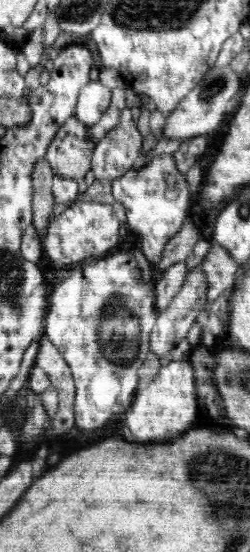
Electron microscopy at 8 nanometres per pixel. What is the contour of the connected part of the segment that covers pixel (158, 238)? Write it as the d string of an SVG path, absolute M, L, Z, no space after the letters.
M173 154L161 155L140 169L130 168L124 176L112 180L112 194L126 211L129 232L138 236L142 252L151 266L160 264L167 242L189 219L191 194L185 176L178 171Z

